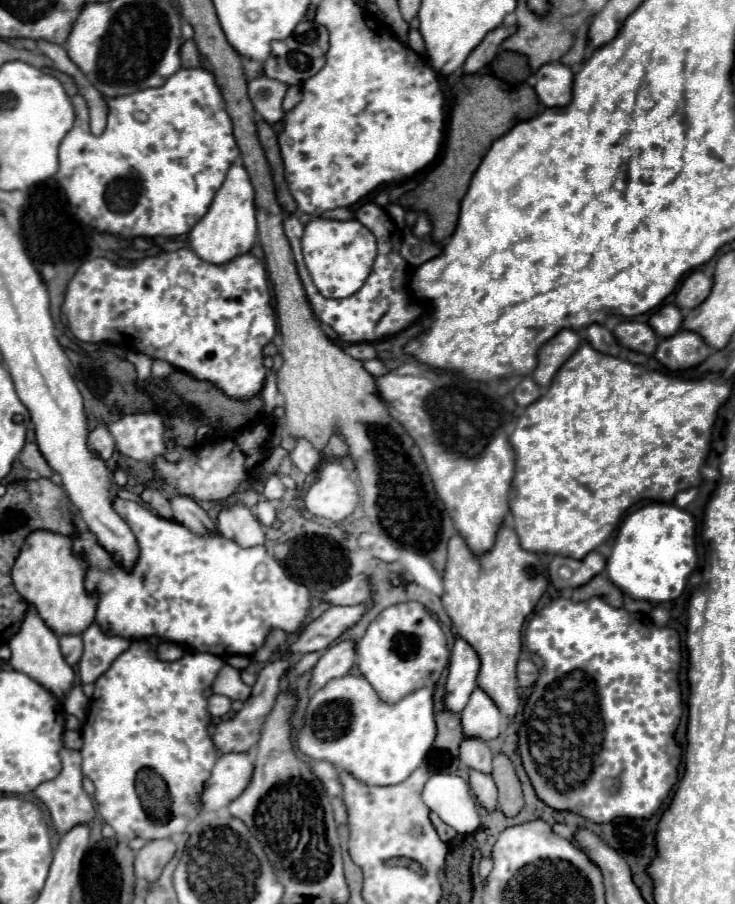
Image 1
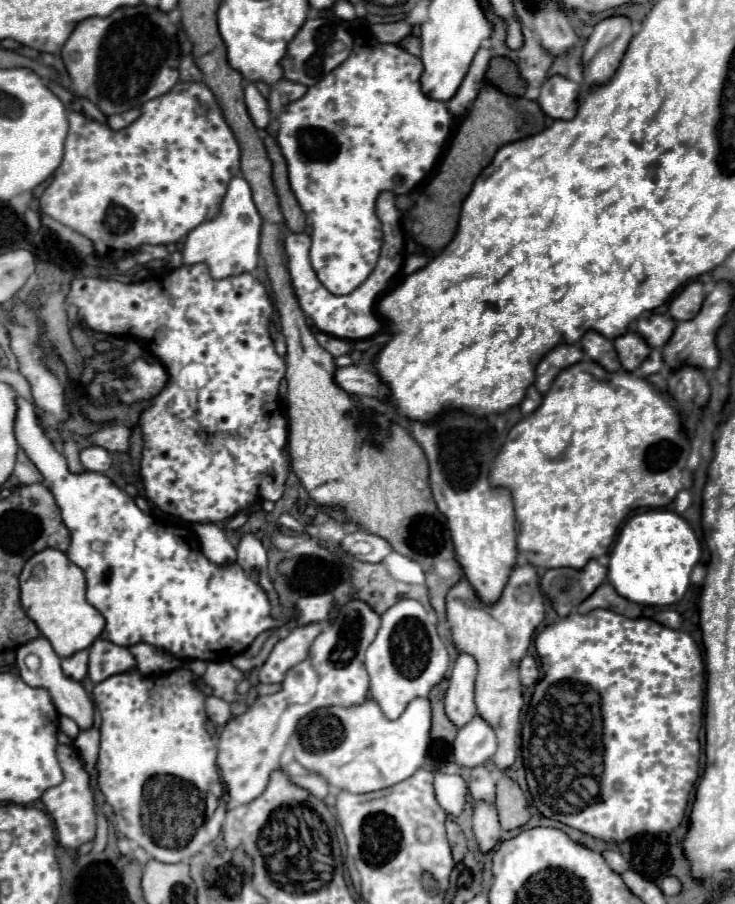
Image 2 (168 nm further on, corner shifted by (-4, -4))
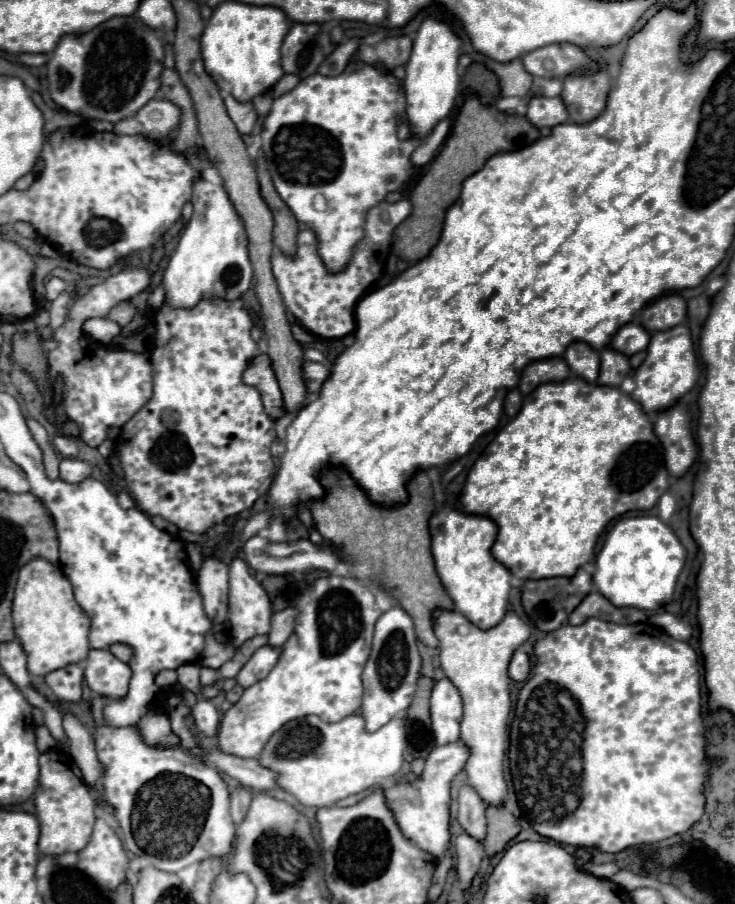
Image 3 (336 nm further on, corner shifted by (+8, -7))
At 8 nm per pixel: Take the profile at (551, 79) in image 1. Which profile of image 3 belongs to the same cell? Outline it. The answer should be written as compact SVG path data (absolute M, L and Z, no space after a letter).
M536 96L528 104L526 118L536 128L554 128L568 122L568 110L564 108L564 102L560 98Z

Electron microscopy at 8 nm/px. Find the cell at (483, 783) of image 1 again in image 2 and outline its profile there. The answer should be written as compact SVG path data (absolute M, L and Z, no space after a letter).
M488 801L476 803L472 829L474 829L476 839L480 841L482 851L490 851L492 847L498 845L502 829L500 829L500 821L498 821L498 809L494 803L488 803Z

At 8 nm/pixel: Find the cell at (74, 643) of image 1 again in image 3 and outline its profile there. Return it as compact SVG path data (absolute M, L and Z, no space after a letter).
M70 664L66 668L46 674L44 682L58 700L80 702L82 700L82 678L84 678L82 664Z

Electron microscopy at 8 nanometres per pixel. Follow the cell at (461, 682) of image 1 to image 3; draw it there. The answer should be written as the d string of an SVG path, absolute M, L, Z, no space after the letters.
M442 678L434 684L430 696L430 720L432 734L438 746L456 742L460 738L460 720L462 720L462 700L458 690L448 678Z

